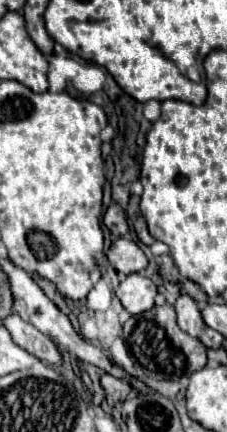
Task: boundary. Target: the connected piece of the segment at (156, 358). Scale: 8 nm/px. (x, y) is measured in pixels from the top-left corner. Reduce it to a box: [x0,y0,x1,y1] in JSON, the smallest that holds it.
[123,304,207,380]

